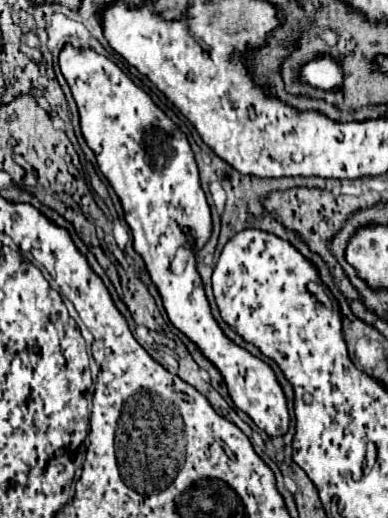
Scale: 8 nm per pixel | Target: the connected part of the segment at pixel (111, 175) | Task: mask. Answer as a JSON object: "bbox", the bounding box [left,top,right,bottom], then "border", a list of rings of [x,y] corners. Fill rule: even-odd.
{"bbox":[59,44,289,438],"border":[[[65,44],[59,54],[59,66],[79,108],[83,138],[93,150],[101,174],[109,180],[121,200],[125,222],[131,228],[133,248],[143,258],[171,324],[221,372],[229,396],[239,410],[271,438],[285,436],[289,430],[289,410],[275,372],[261,358],[237,346],[223,334],[211,314],[197,272],[197,252],[209,242],[213,222],[187,136],[175,134],[179,126],[151,100],[151,96],[117,64],[97,54],[93,48]],[[179,248],[185,248],[189,258],[185,268],[175,272],[173,262]]]}

